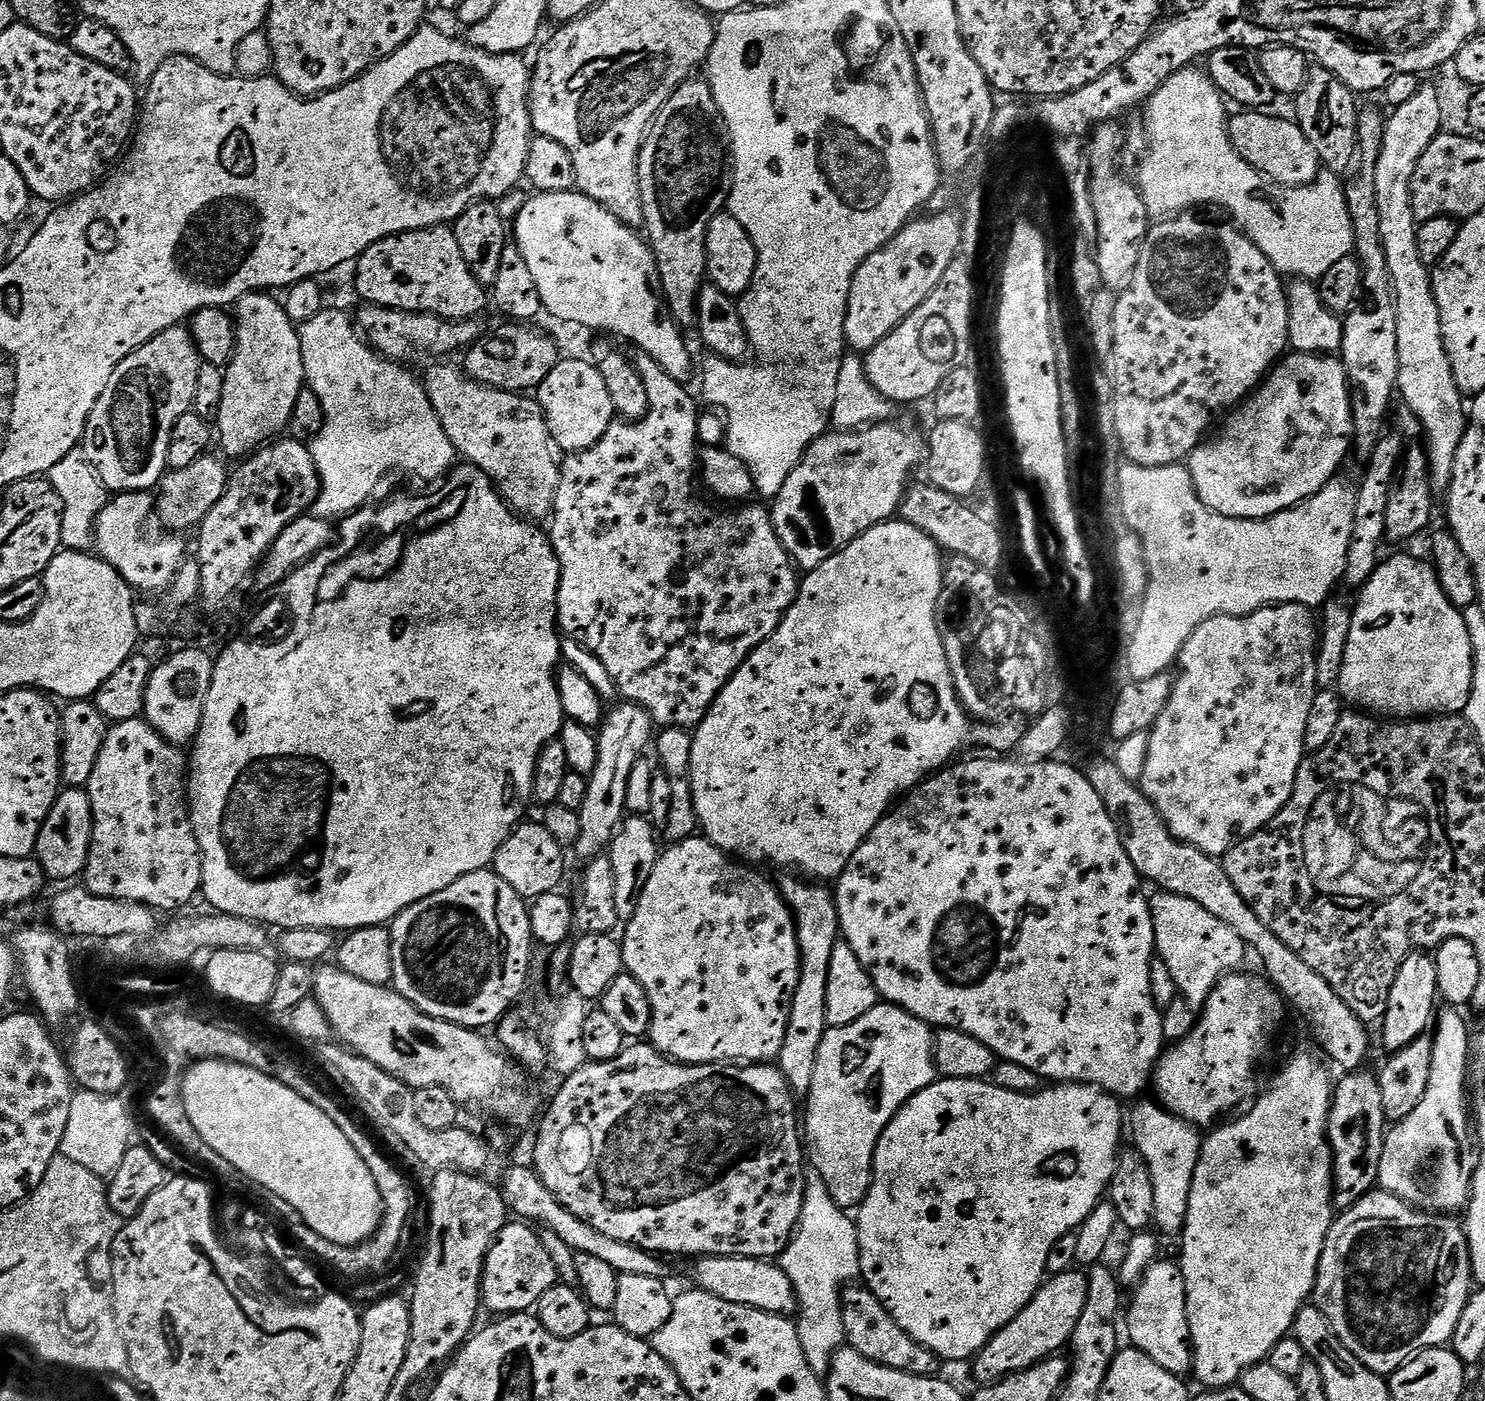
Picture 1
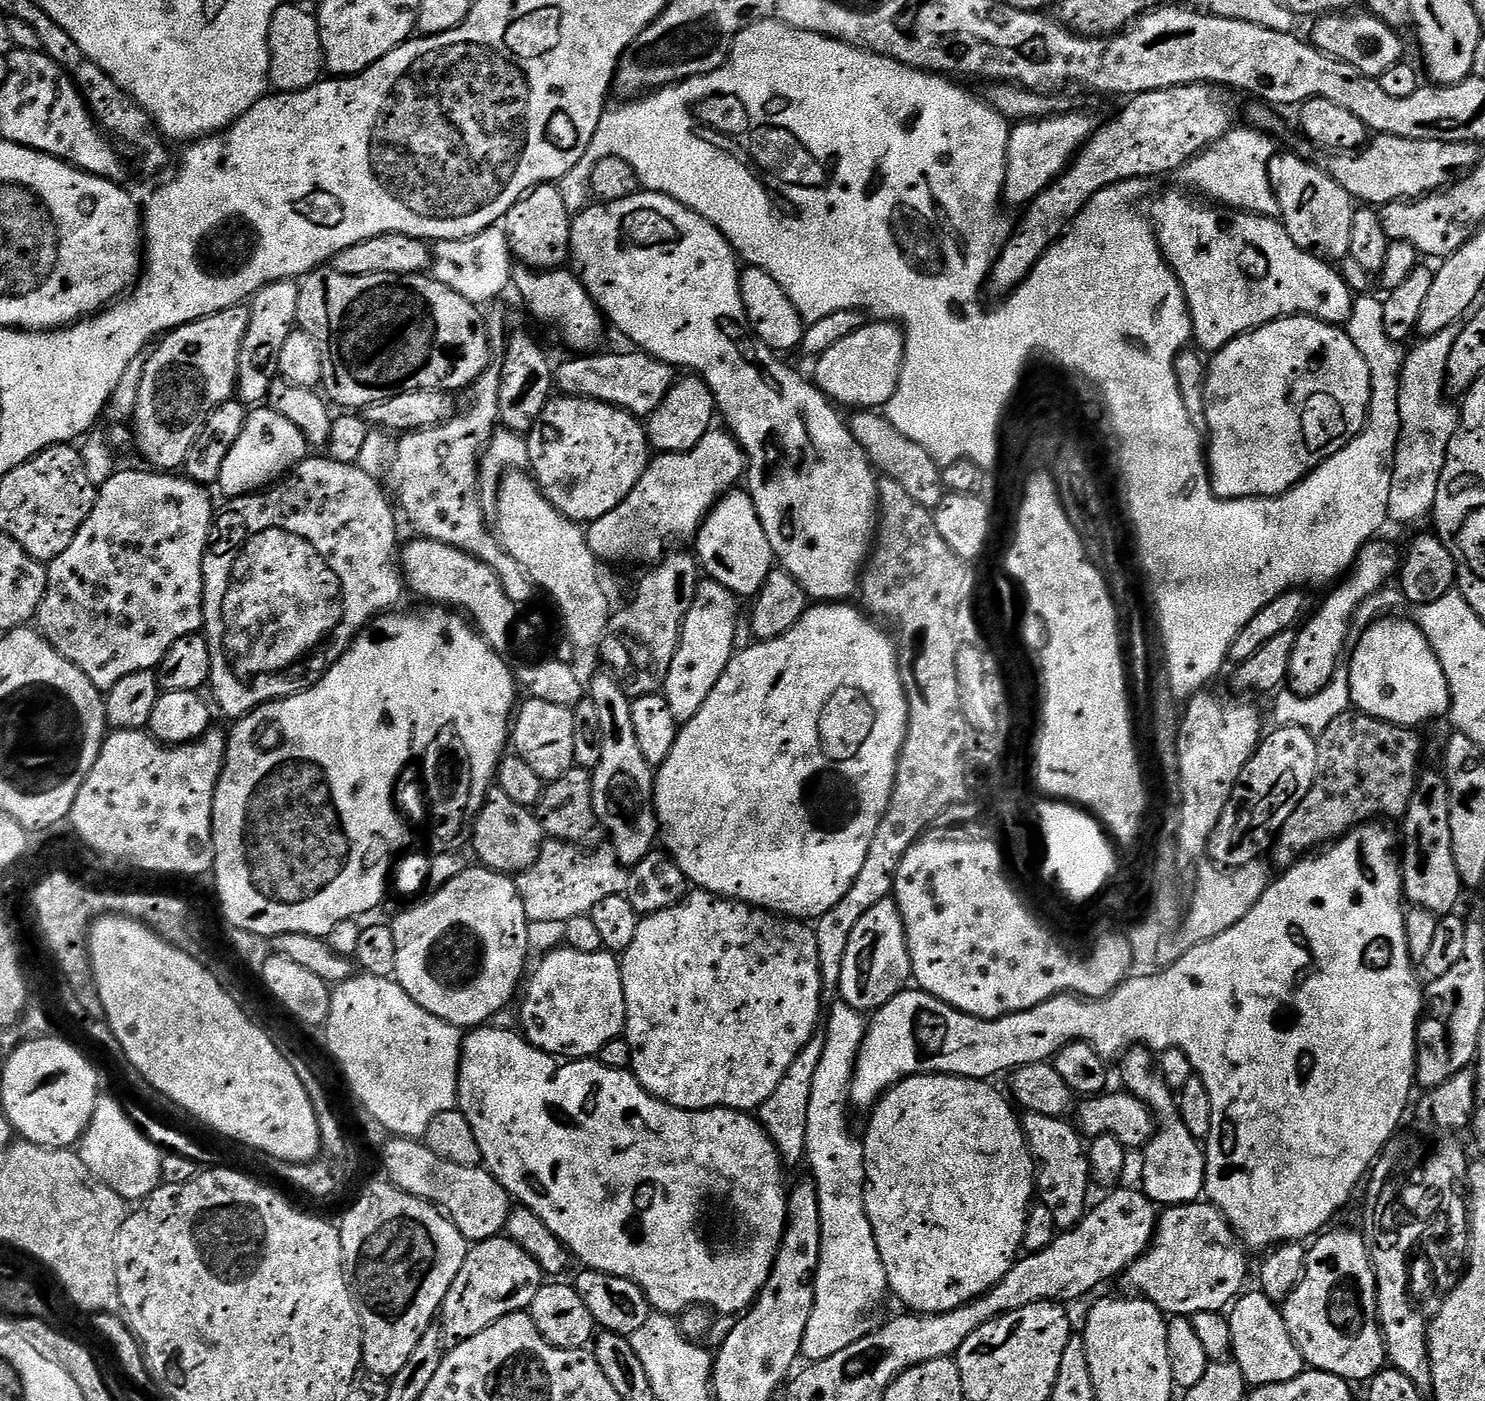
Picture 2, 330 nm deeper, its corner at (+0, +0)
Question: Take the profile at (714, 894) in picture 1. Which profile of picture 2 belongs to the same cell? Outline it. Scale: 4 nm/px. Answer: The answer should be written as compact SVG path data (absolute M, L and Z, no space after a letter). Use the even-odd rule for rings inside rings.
M703 890L689 891L684 897L681 904L675 904L673 908L662 910L658 914L650 914L641 919L637 933L634 934L634 942L619 957L620 973L622 974L622 990L624 991L624 1001L626 1002L626 1018L624 1019L623 1039L627 1040L630 1046L630 1054L632 1055L632 1063L630 1071L636 1077L642 1087L656 1099L666 1102L675 1108L681 1108L687 1112L705 1112L707 1108L735 1108L737 1110L756 1110L762 1102L766 1102L766 1098L770 1098L770 1094L774 1094L774 1090L778 1090L778 1082L782 1082L782 1074L786 1074L786 1070L790 1070L790 1062L794 1062L794 1058L798 1058L800 1051L810 1042L810 1038L817 1035L818 1028L816 1023L821 1023L822 1008L820 1012L820 1000L822 1001L822 985L820 982L820 963L818 962L818 938L816 937L816 929L811 923L802 920L793 920L787 916L779 915L775 912L768 911L767 908L754 908L751 904L742 904L738 900L726 900L723 896L715 896L712 892Z

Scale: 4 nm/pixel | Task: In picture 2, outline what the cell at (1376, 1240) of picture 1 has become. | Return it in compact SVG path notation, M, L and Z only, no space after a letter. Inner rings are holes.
M1325 1231L1323 1234L1315 1237L1314 1243L1308 1248L1308 1264L1304 1267L1304 1277L1302 1282L1297 1286L1295 1292L1288 1295L1287 1300L1282 1305L1284 1313L1284 1321L1286 1322L1286 1330L1290 1330L1290 1338L1294 1338L1294 1342L1298 1346L1298 1350L1302 1354L1305 1365L1309 1369L1317 1372L1329 1372L1330 1374L1338 1374L1349 1382L1367 1382L1373 1376L1380 1373L1380 1369L1385 1367L1388 1355L1386 1354L1386 1346L1384 1345L1384 1335L1380 1329L1380 1315L1378 1314L1378 1298L1376 1297L1376 1268L1372 1264L1372 1255L1368 1252L1368 1244L1364 1241L1363 1235L1359 1231L1356 1232L1332 1232Z

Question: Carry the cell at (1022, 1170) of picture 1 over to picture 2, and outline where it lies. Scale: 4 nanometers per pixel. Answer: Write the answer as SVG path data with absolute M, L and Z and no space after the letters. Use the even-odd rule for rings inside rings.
M929 1074L926 1076L908 1076L906 1079L900 1081L900 1083L895 1084L893 1088L888 1089L888 1091L876 1101L870 1112L872 1117L868 1120L868 1133L866 1133L865 1136L862 1136L862 1143L864 1145L864 1179L866 1181L864 1205L866 1206L866 1214L870 1218L870 1226L874 1230L874 1238L876 1239L876 1245L878 1246L878 1254L882 1258L882 1266L886 1270L886 1278L888 1279L888 1286L891 1295L893 1297L896 1295L897 1298L908 1307L905 1309L911 1310L916 1314L923 1314L925 1312L949 1312L958 1306L968 1304L971 1300L978 1298L982 1294L986 1294L998 1282L1002 1282L1002 1278L1006 1278L1006 1274L1010 1274L1010 1270L1016 1264L1024 1246L1028 1210L1032 1207L1034 1197L1037 1195L1036 1165L1032 1159L1032 1151L1028 1149L1028 1141L1024 1139L1024 1132L1020 1128L1021 1117L1018 1115L1017 1109L1013 1107L1010 1103L1009 1097L1005 1095L1005 1093L1004 1097L998 1089L991 1088L990 1085L991 1083L983 1080L971 1080L965 1076L938 1076L935 1074Z

